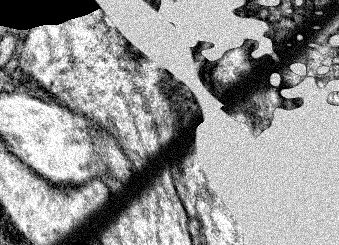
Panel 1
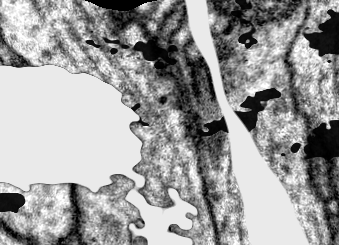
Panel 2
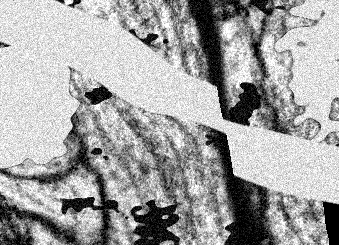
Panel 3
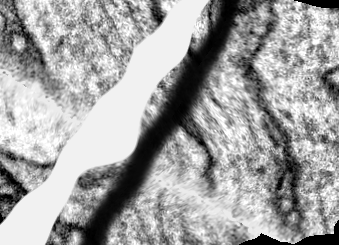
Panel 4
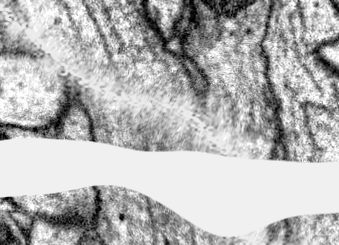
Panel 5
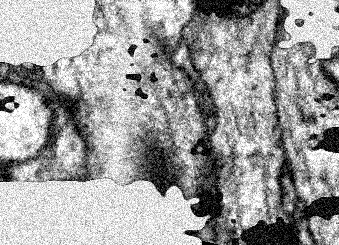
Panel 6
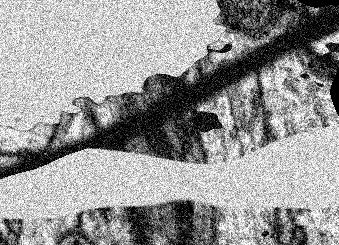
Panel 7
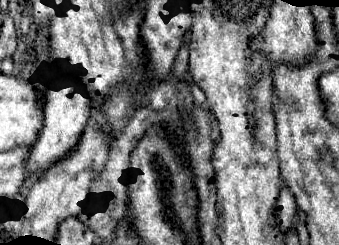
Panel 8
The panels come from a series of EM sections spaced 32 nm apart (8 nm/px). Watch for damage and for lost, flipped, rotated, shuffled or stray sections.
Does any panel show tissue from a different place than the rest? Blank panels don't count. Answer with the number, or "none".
none

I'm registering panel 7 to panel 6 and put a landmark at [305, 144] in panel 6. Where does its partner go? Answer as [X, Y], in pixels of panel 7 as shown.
[289, 101]

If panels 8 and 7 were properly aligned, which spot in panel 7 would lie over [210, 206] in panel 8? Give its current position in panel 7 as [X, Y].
[207, 223]

